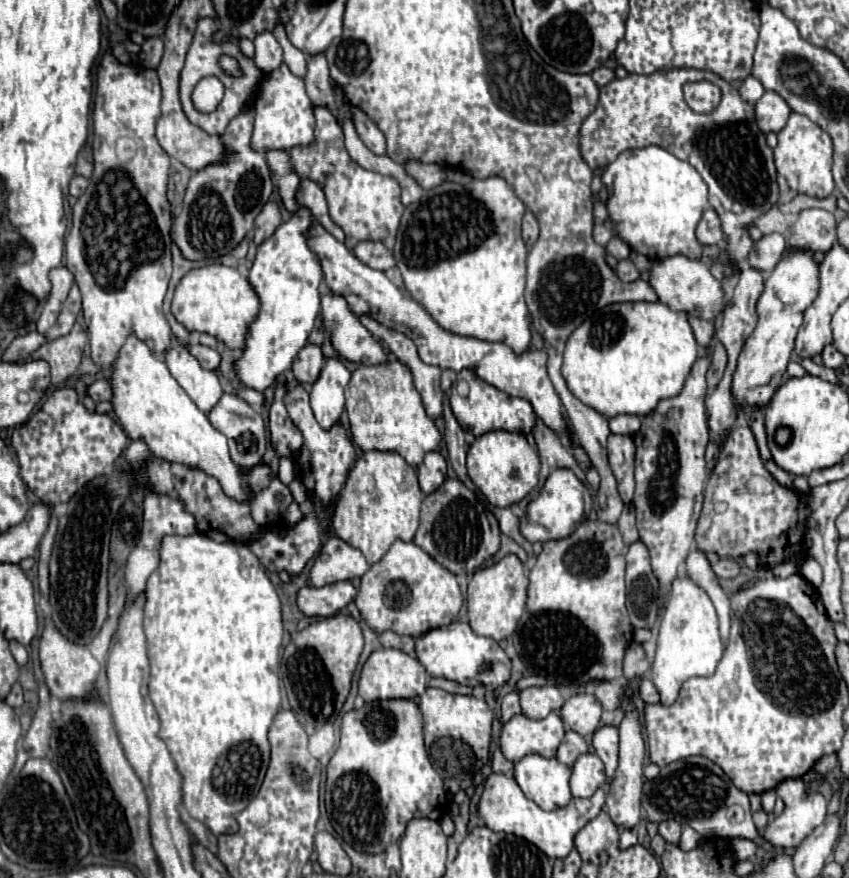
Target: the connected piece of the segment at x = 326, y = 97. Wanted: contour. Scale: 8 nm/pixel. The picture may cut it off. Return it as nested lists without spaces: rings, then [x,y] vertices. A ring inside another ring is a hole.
[[[318,54],[318,58],[308,60],[308,74],[304,76],[304,82],[306,82],[306,90],[308,90],[308,96],[314,102],[314,106],[330,110],[334,114],[334,118],[338,120],[338,124],[342,124],[340,102],[332,90],[330,72],[328,72],[324,54]]]

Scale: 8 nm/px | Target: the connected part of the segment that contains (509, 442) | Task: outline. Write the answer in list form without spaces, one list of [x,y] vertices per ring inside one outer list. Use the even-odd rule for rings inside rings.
[[[494,430],[478,436],[474,444],[468,448],[466,468],[468,476],[478,486],[478,490],[488,498],[488,502],[504,508],[520,502],[538,484],[540,460],[536,450],[524,438],[524,434]]]

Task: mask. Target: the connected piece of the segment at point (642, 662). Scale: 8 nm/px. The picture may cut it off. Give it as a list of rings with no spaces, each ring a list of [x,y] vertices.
[[[636,642],[630,644],[624,656],[624,676],[628,680],[636,680],[636,678],[642,678],[648,672],[648,668],[650,668],[650,662],[644,648]]]

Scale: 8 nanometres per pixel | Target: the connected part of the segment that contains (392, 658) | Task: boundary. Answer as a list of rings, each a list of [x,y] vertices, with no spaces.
[[[378,648],[370,654],[366,660],[360,682],[358,682],[358,694],[366,700],[388,700],[388,698],[418,698],[426,692],[426,670],[424,666],[410,654],[396,650],[396,648]]]

